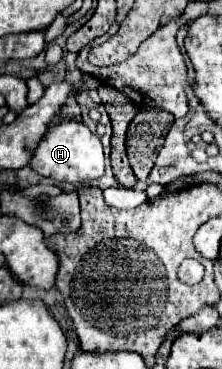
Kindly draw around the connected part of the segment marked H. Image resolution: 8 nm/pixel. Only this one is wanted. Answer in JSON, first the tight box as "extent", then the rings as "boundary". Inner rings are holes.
{"extent":[28,120,104,182],"boundary":[[[62,120],[48,128],[28,164],[36,174],[58,182],[94,182],[104,174],[102,142],[80,120]]]}

